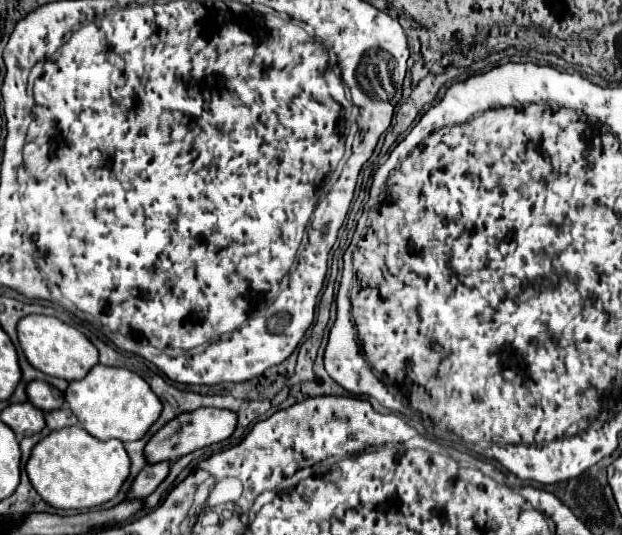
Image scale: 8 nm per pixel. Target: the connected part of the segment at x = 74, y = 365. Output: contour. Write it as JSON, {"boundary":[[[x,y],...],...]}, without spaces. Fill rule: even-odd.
{"boundary":[[[25,316],[21,324],[17,326],[21,348],[27,356],[27,360],[41,372],[49,376],[57,376],[63,380],[81,380],[97,362],[99,362],[99,350],[97,346],[75,326],[55,318],[55,316]]]}

